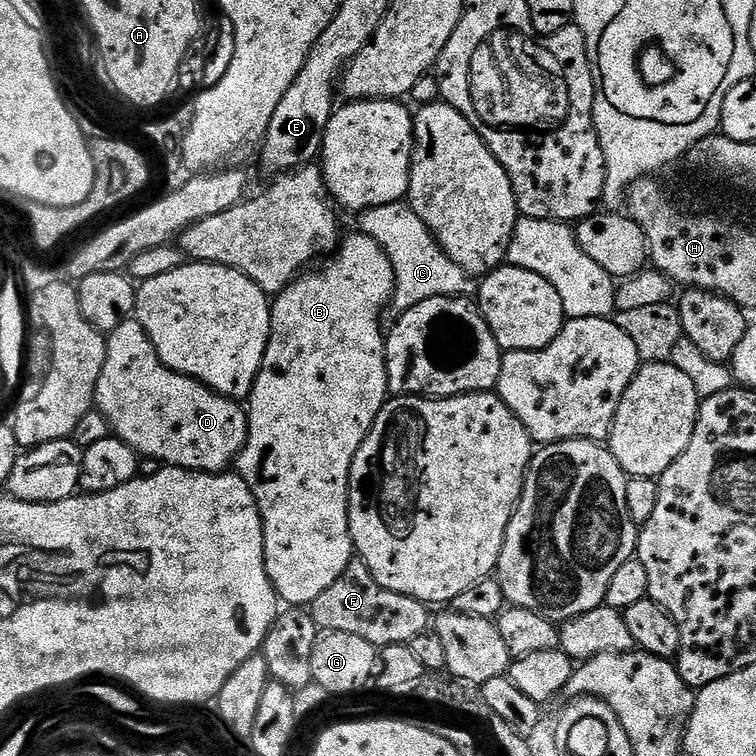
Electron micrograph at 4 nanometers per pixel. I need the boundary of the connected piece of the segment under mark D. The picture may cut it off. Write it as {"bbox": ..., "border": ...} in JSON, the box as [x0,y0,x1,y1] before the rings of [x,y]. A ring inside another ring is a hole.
{"bbox":[95,318,248,472],"border":[[[134,318],[123,320],[113,332],[107,333],[106,336],[106,362],[102,366],[102,374],[98,378],[98,386],[96,387],[95,407],[106,418],[111,435],[117,436],[122,442],[126,442],[126,446],[130,446],[136,451],[137,456],[147,458],[153,456],[159,463],[164,466],[174,468],[188,468],[192,472],[222,472],[225,471],[239,456],[245,444],[248,442],[248,413],[237,401],[219,396],[214,390],[207,388],[205,384],[201,384],[199,380],[182,375],[181,372],[170,370],[162,362],[162,358],[158,358],[158,354],[154,350],[154,346],[150,342],[150,338],[146,334],[146,330],[142,330],[142,326]]]}

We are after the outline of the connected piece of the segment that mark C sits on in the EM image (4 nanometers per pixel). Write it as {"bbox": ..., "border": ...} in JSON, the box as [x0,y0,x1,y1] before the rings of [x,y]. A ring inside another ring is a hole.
{"bbox":[359,202,474,314],"border":[[[407,202],[398,204],[383,204],[368,208],[359,213],[359,231],[378,242],[390,258],[390,266],[394,268],[396,288],[392,292],[390,308],[393,313],[399,314],[418,306],[418,302],[426,302],[430,298],[439,296],[467,297],[468,291],[473,291],[474,280],[462,270],[442,250],[440,243],[426,224],[414,214],[414,210]]]}

